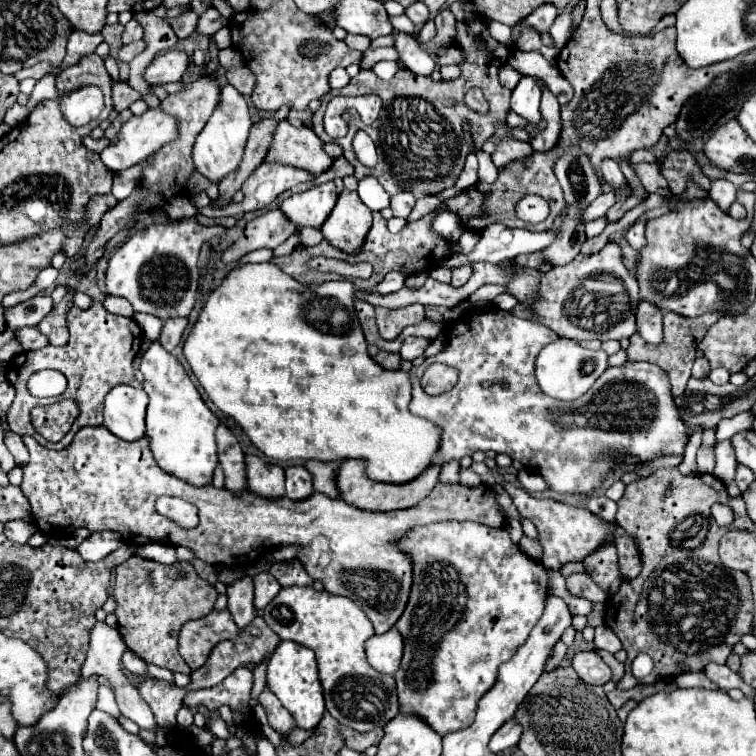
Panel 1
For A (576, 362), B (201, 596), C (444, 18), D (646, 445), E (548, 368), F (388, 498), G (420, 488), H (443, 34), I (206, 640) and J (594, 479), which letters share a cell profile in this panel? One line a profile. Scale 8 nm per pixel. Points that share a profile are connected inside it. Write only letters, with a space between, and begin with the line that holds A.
A E
B
C H
D J
F G
I

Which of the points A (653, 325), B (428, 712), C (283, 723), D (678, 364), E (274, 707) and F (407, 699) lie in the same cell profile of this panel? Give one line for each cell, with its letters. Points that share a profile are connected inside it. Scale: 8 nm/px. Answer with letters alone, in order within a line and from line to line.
A
B F
C E
D

